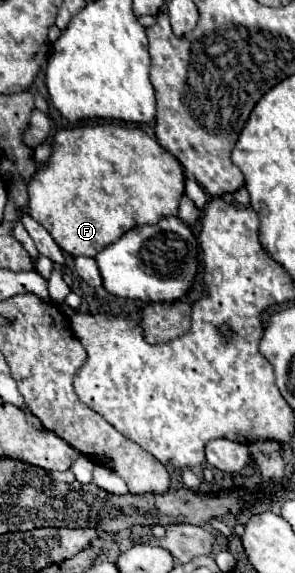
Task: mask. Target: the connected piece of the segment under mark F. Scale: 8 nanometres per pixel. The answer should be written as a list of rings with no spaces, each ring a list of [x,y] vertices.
[[[121,124],[79,126],[59,130],[55,134],[53,154],[47,166],[41,168],[29,182],[29,216],[45,226],[61,250],[71,256],[95,258],[99,250],[117,242],[127,230],[143,224],[155,224],[165,216],[175,216],[183,192],[183,166],[141,128]]]

